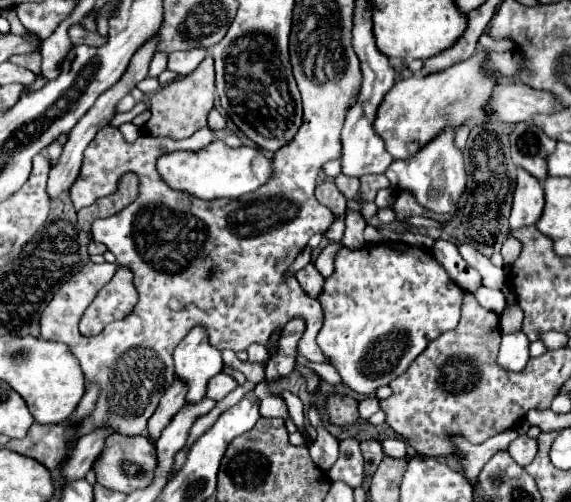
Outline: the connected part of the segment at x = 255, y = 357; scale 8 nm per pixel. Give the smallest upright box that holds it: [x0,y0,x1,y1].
[247,344,269,364]

